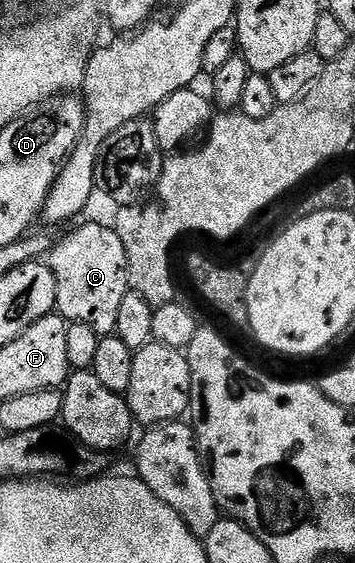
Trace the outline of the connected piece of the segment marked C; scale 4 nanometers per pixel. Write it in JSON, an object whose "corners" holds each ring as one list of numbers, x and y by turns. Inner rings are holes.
{"corners":[[80,225,73,233,65,235,61,241,57,240,47,254,46,263,52,269,56,284,56,307,65,321,77,321,90,327,95,333,112,335,116,332,118,323,118,307,122,299,130,291,128,284,128,260,126,247,122,247,122,239,116,234,115,228,104,225]]}

